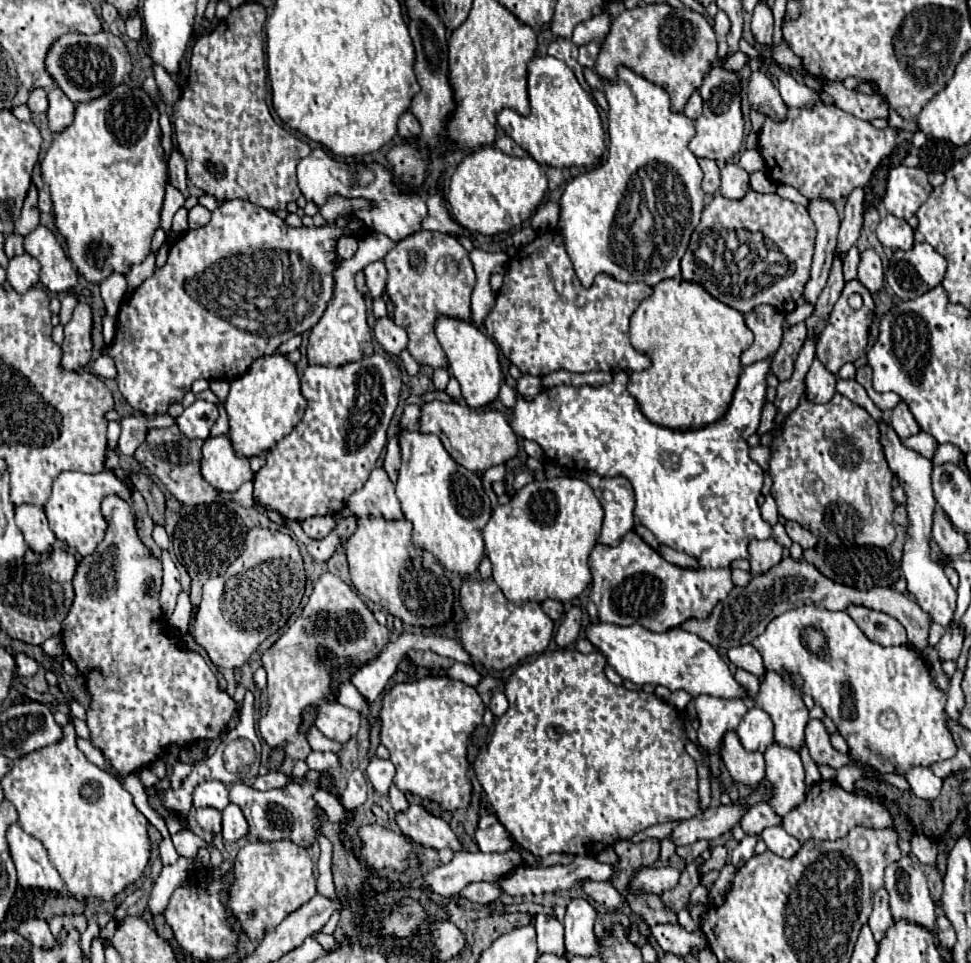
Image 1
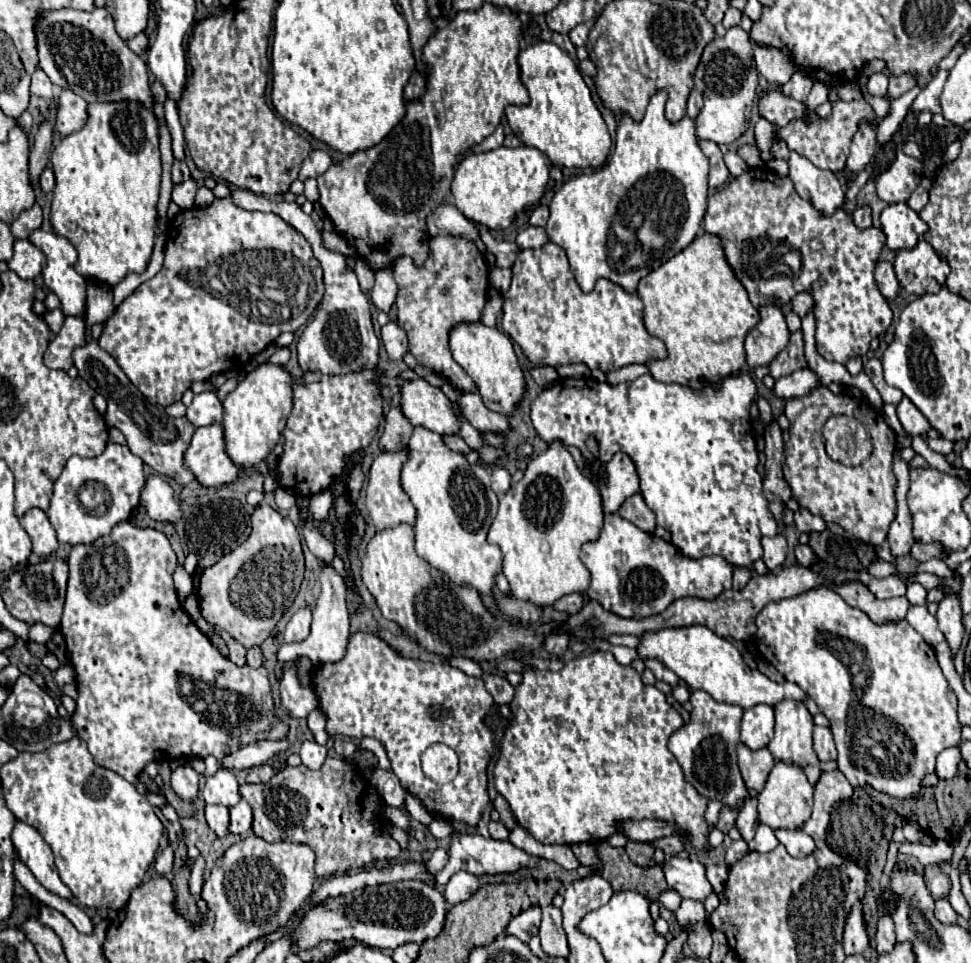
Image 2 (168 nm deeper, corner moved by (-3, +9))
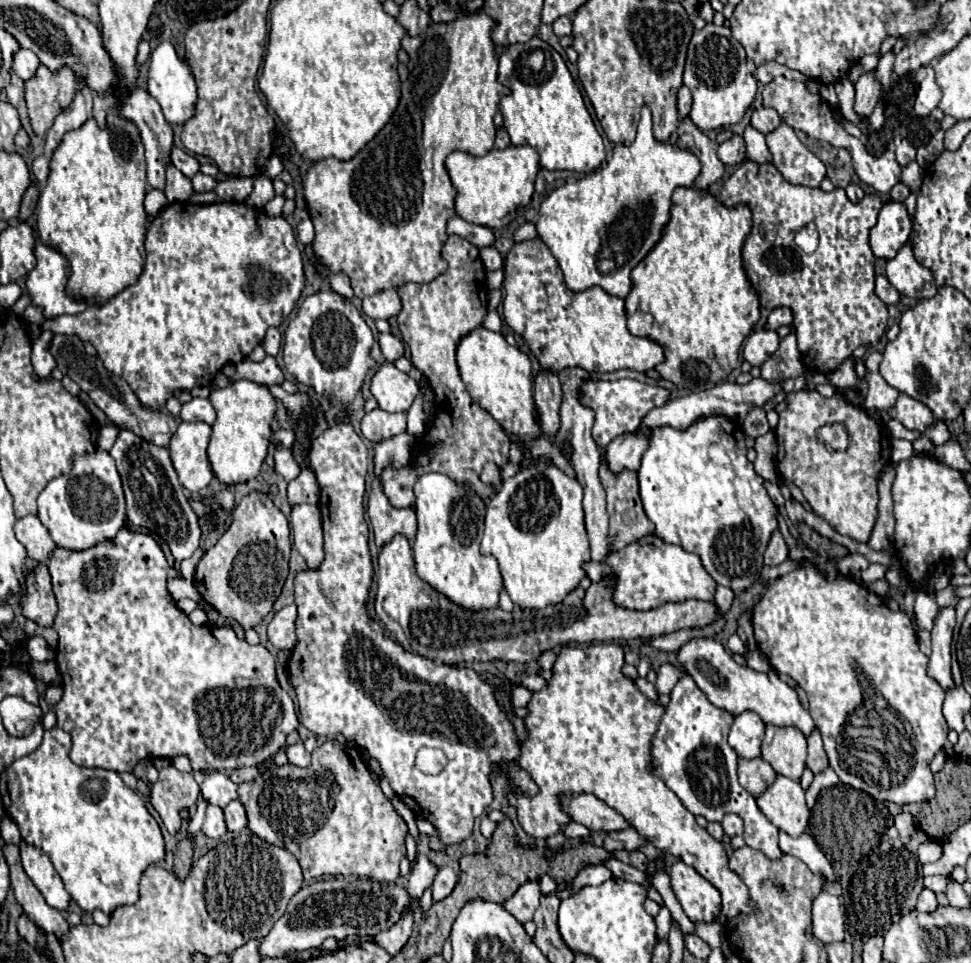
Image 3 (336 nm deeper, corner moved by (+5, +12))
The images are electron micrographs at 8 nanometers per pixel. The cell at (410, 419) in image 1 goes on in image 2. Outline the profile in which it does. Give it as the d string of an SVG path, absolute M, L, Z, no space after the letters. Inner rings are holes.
M392 408L384 418L384 430L378 440L380 450L400 450L408 444L414 426L402 414L400 408Z

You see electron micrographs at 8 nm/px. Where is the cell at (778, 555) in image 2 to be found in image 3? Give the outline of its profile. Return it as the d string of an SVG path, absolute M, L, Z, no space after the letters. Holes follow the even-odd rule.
M774 531L768 541L768 547L764 551L764 565L780 565L786 561L786 557L788 557L788 547L786 547L780 531Z

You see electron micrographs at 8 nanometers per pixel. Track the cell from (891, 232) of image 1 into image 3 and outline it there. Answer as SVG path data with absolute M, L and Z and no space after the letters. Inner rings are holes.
M890 201L882 207L876 227L870 233L870 247L876 257L892 259L908 243L912 221L904 203Z

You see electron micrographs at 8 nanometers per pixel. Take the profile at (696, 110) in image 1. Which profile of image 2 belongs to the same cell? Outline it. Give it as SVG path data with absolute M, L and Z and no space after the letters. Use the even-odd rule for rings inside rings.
M692 90L690 98L688 98L688 116L694 120L698 116L700 108L702 108L702 94L698 90Z

